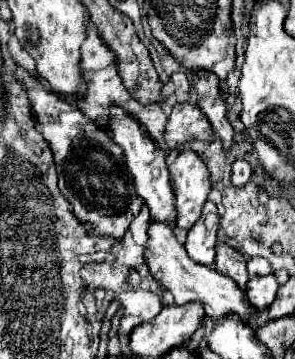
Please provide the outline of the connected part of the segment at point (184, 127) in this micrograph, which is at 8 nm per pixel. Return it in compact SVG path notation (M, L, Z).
M190 102L176 104L166 124L166 142L170 148L180 146L188 140L214 140L214 130L210 128L206 114Z

